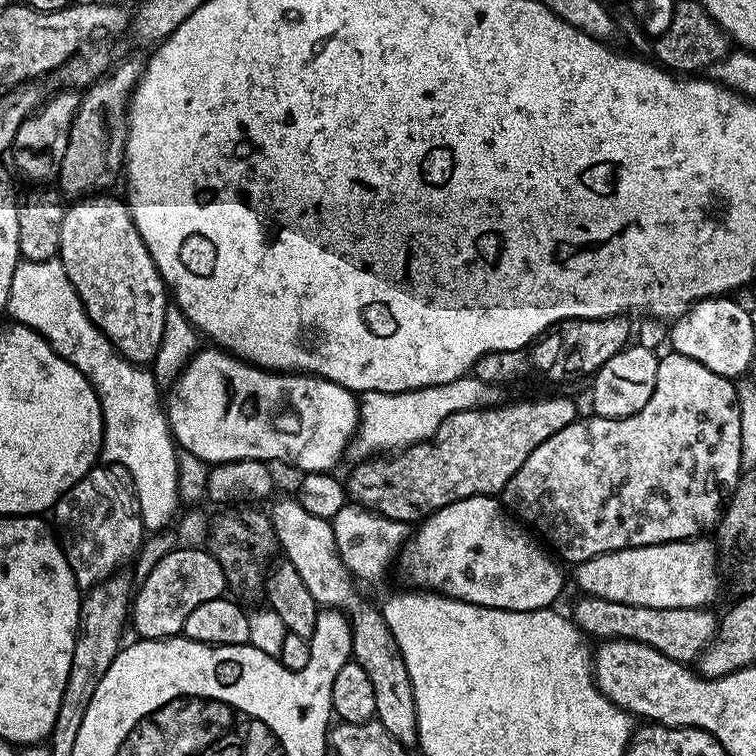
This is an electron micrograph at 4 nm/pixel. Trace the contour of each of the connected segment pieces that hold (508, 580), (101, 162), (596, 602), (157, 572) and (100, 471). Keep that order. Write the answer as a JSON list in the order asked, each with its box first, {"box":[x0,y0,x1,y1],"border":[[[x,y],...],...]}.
[{"box":[398,496,564,612],"border":[[[496,496],[462,498],[458,502],[450,502],[450,506],[442,506],[442,510],[430,513],[415,525],[414,531],[404,541],[398,555],[399,564],[400,572],[408,583],[405,585],[413,589],[441,592],[455,600],[465,600],[483,608],[501,608],[507,612],[529,612],[551,607],[564,586],[562,566],[509,515]]]},{"box":[56,55,145,199],"border":[[[143,55],[130,56],[83,91],[56,179],[57,189],[67,199],[103,193],[119,179],[124,164],[128,102],[144,72],[145,63]]]},{"box":[570,595,717,666],"border":[[[581,595],[580,601],[570,611],[570,619],[585,637],[597,636],[597,641],[633,640],[642,642],[666,658],[688,666],[699,661],[704,647],[716,637],[717,613],[702,608],[651,608],[650,606],[630,606],[622,602],[610,602],[606,598]]]},{"box":[130,546,224,640],"border":[[[177,546],[165,554],[147,578],[139,581],[130,607],[131,631],[133,628],[141,640],[167,640],[169,636],[179,636],[190,610],[202,606],[202,602],[221,599],[224,590],[224,569],[212,553],[200,546]]]},{"box":[54,466,146,590],"border":[[[108,466],[91,468],[82,478],[78,478],[78,482],[74,482],[74,486],[70,486],[70,490],[66,490],[66,494],[60,496],[54,509],[54,528],[58,533],[60,549],[66,554],[66,562],[70,562],[70,570],[82,590],[89,590],[103,583],[123,569],[127,560],[128,563],[135,561],[137,552],[146,539],[143,520],[139,514],[140,504],[136,501],[133,489],[115,474],[117,475]]]}]

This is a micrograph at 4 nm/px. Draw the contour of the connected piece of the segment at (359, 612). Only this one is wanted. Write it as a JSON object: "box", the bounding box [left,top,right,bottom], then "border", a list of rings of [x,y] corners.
{"box":[270,498,418,745],"border":[[[295,498],[278,501],[272,510],[270,509],[270,517],[283,559],[292,563],[298,570],[299,577],[305,582],[307,590],[310,590],[317,603],[321,606],[331,606],[348,617],[348,623],[352,625],[352,660],[362,666],[362,670],[366,670],[366,675],[374,686],[375,719],[390,735],[398,738],[398,742],[415,745],[418,740],[418,718],[410,670],[406,670],[402,650],[398,650],[398,642],[381,609],[372,605],[356,589],[357,581],[339,557],[331,523],[310,514]]]}

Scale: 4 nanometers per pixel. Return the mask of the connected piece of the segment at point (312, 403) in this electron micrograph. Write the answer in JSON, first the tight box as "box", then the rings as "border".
{"box":[166,346,360,473],"border":[[[208,346],[208,349],[197,351],[195,356],[184,366],[184,371],[172,381],[166,392],[166,411],[168,414],[168,425],[172,431],[172,439],[185,453],[194,455],[203,460],[208,466],[224,463],[240,462],[242,459],[254,459],[265,462],[281,460],[284,464],[297,464],[301,473],[326,472],[331,473],[332,468],[341,459],[345,459],[348,444],[356,435],[356,426],[360,422],[360,405],[357,393],[351,392],[349,388],[338,386],[321,376],[309,376],[307,374],[293,374],[291,372],[270,372],[267,368],[259,368],[253,364],[247,364],[239,360],[237,356],[222,348]]]}

